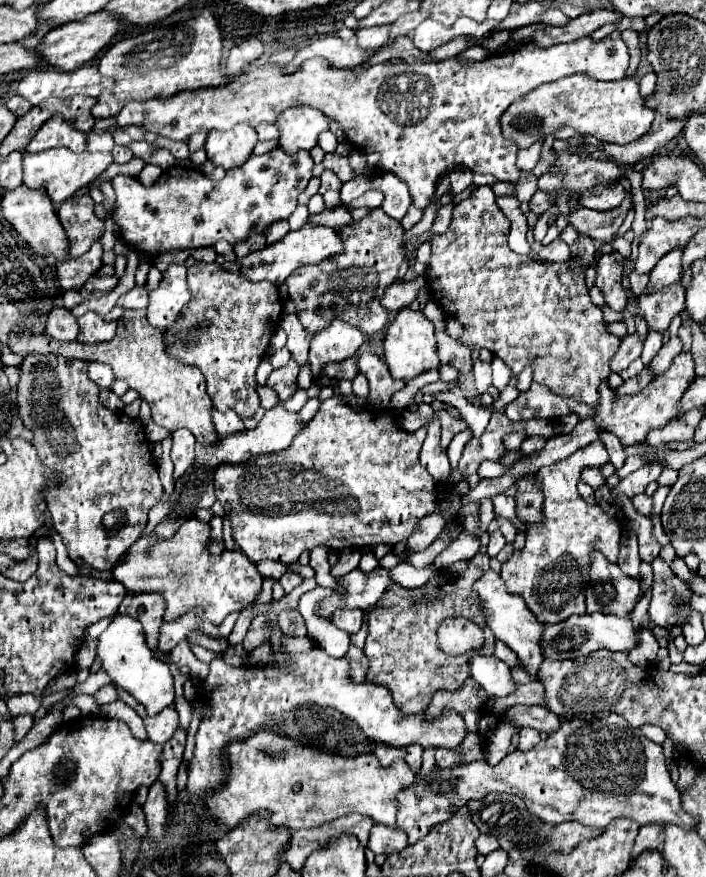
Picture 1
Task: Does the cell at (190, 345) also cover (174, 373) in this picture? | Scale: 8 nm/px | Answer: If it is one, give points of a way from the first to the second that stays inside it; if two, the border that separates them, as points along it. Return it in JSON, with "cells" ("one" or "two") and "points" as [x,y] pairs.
{"cells":"two","points":[[163,331],[166,354],[180,364],[184,364],[184,366],[198,368],[204,375],[213,409]]}

